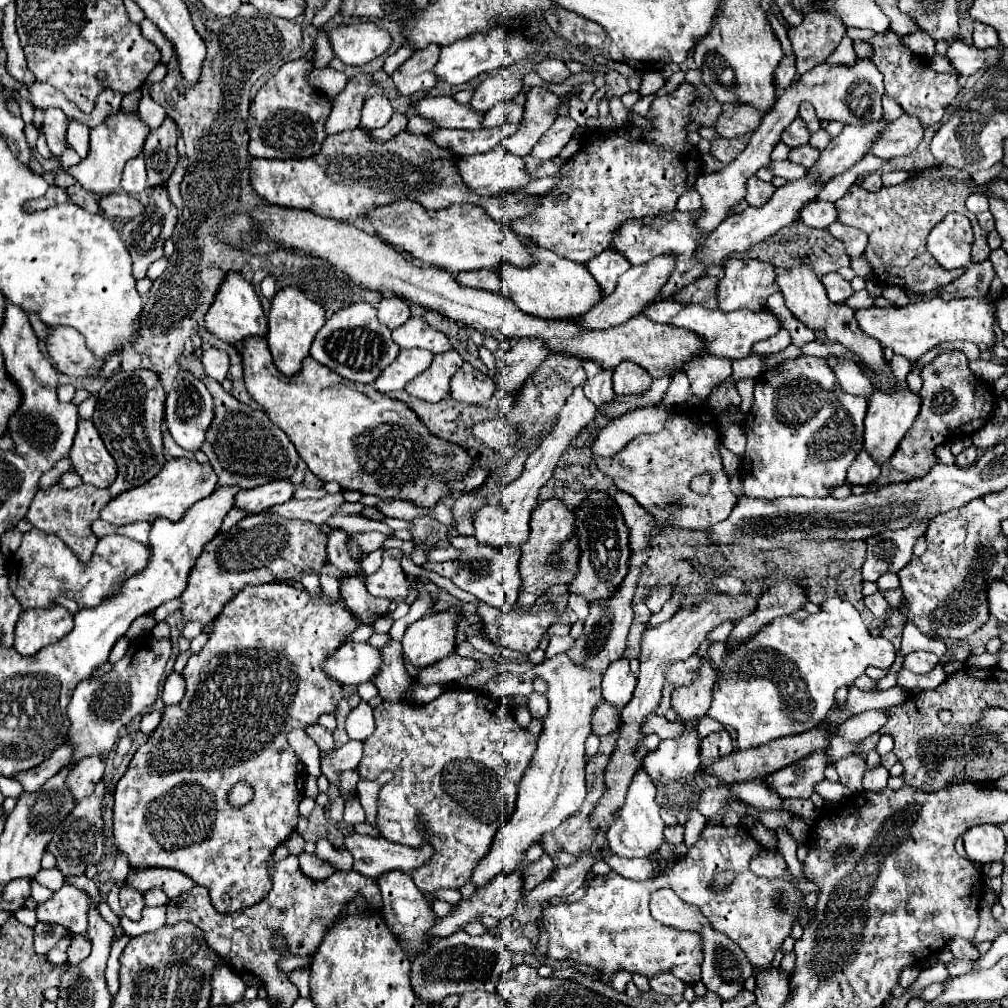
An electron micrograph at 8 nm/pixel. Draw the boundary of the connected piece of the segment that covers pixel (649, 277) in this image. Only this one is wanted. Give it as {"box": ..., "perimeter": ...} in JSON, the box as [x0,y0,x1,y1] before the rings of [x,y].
{"box":[580,255,676,329],"perimeter":[[[658,255],[658,259],[650,259],[650,263],[644,263],[642,267],[630,267],[618,281],[614,293],[606,295],[602,299],[602,303],[596,303],[586,315],[580,317],[580,323],[582,327],[590,327],[590,329],[608,329],[608,327],[614,327],[614,325],[620,325],[620,323],[626,323],[626,319],[642,313],[642,309],[656,301],[660,289],[666,285],[668,277],[672,275],[674,271],[674,265],[676,265],[676,257],[670,257],[670,255]]]}

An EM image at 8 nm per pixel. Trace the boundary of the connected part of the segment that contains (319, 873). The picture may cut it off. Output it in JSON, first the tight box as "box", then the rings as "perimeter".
{"box":[300,853,336,881],"perimeter":[[[310,853],[300,855],[300,865],[304,867],[306,875],[310,875],[312,879],[318,879],[318,881],[322,881],[322,879],[330,877],[332,873],[336,873],[336,869],[328,861],[320,859],[318,855],[310,855]]]}

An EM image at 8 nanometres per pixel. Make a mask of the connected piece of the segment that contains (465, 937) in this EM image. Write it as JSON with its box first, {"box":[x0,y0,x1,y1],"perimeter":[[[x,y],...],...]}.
{"box":[412,931,514,1003],"perimeter":[[[456,931],[444,939],[434,941],[430,949],[412,961],[412,987],[416,995],[426,1003],[440,1003],[444,997],[466,991],[494,991],[498,979],[514,967],[514,953],[502,945],[496,935],[472,937],[464,931]]]}

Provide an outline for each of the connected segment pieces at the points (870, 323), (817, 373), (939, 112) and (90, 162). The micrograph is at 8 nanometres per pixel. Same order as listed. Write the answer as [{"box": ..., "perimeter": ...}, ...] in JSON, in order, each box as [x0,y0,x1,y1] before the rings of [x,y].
[{"box":[856,293,1002,363],"perimeter":[[[986,293],[978,299],[952,299],[944,301],[940,297],[926,299],[920,303],[910,303],[906,307],[870,307],[870,309],[858,309],[856,319],[860,329],[878,339],[882,347],[890,347],[894,353],[908,357],[912,363],[944,341],[972,341],[976,345],[984,343],[986,347],[994,347],[996,333],[994,333],[994,319],[996,319],[996,303],[1002,299],[1000,293]]]},{"box":[740,355,868,499],"perimeter":[[[798,355],[774,369],[762,373],[754,385],[754,405],[744,421],[744,433],[748,437],[746,453],[742,459],[740,479],[742,495],[760,499],[778,499],[790,495],[802,497],[826,497],[828,487],[842,485],[846,479],[846,467],[856,459],[864,445],[864,415],[868,399],[862,395],[846,393],[826,359]]]},{"box":[866,31,960,129],"perimeter":[[[886,31],[882,35],[874,35],[874,37],[866,39],[866,43],[872,47],[872,55],[868,55],[868,59],[884,75],[886,95],[892,97],[894,101],[898,101],[900,107],[904,109],[904,113],[918,117],[920,125],[924,129],[940,123],[946,107],[960,93],[958,77],[950,75],[950,73],[932,71],[930,61],[924,55],[918,55],[918,53],[910,51],[906,45],[902,45],[902,37],[892,31]]]},{"box":[68,107,148,197],"perimeter":[[[122,107],[106,117],[106,123],[100,123],[98,127],[90,129],[90,151],[84,161],[80,161],[76,167],[68,169],[68,173],[94,197],[108,195],[112,191],[120,189],[120,179],[122,179],[122,169],[128,159],[134,159],[142,153],[146,135],[148,135],[148,125],[138,117],[136,111],[124,111]]]}]

